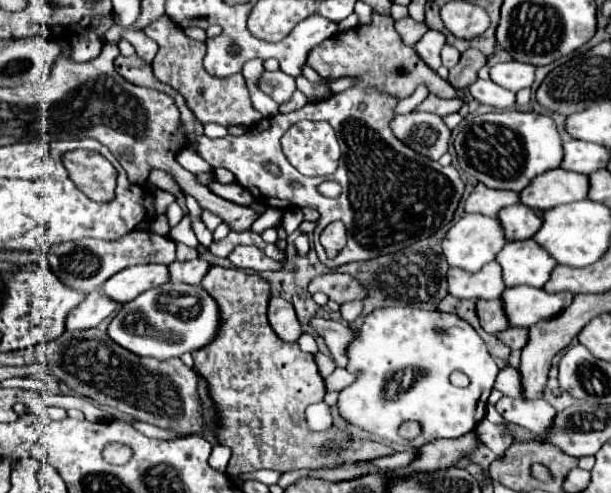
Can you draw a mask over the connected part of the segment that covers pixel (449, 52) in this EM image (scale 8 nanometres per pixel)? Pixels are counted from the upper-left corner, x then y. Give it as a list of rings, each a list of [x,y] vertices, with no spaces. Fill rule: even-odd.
[[[445,44],[441,50],[441,60],[442,64],[450,70],[458,60],[460,60],[460,52],[454,48],[454,46],[448,46]]]

